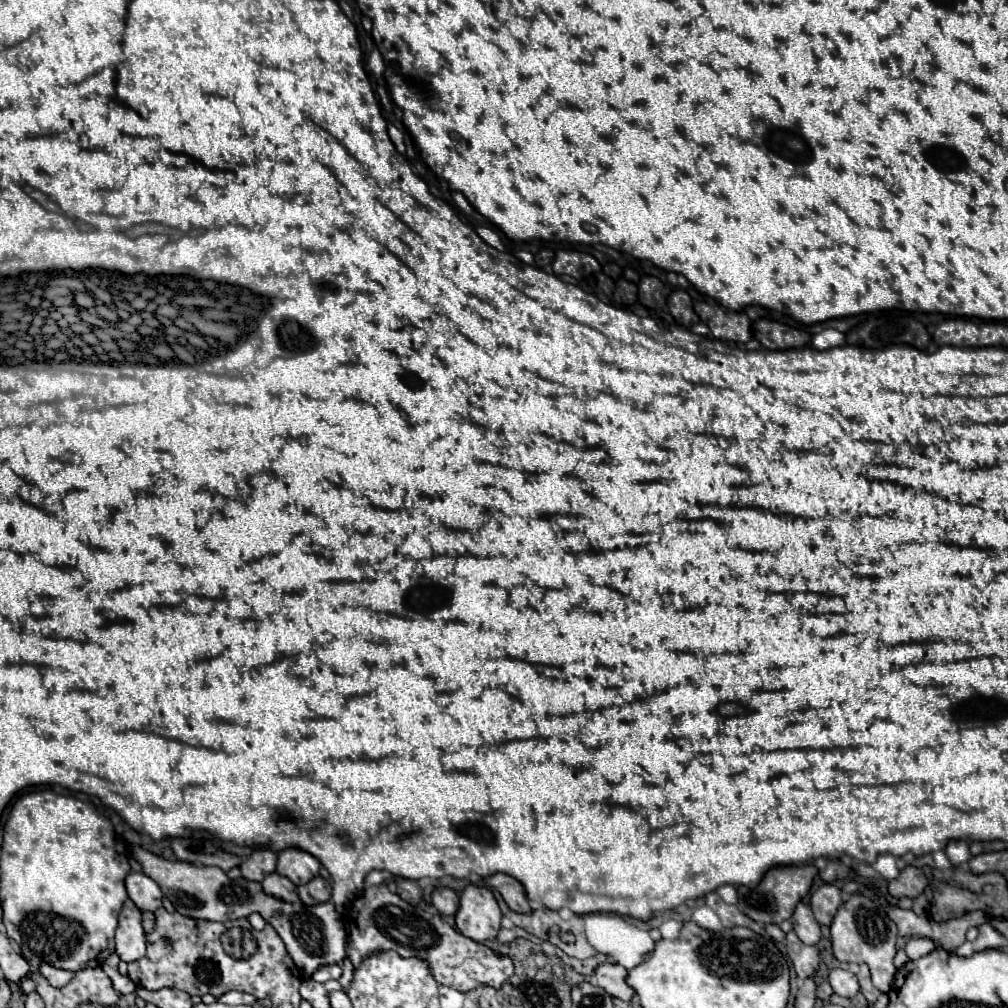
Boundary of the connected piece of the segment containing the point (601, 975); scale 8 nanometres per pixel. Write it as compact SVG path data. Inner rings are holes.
M602 963L596 969L598 987L602 987L612 997L618 997L622 1001L632 1001L636 997L636 991L626 983L626 975L628 975L628 971L622 965Z

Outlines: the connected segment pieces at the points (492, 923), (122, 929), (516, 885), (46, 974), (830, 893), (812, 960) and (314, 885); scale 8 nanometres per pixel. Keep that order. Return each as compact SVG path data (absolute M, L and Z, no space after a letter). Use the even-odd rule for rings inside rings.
M468 885L460 895L460 909L456 913L458 931L472 941L494 939L500 931L500 907L486 887Z
M126 901L120 911L118 927L114 935L116 955L124 963L138 961L146 953L144 941L146 941L146 935L142 929L142 913L136 909L136 905L132 905L132 901Z
M494 873L492 877L488 877L488 885L494 887L504 897L506 905L512 911L516 911L516 913L532 913L526 891L524 891L522 883L516 881L514 877L510 877L506 873Z
M42 963L42 965L40 965L40 973L42 973L42 977L44 977L52 987L64 987L64 985L74 977L74 973L72 973L72 971L56 969L56 967L46 965L46 963Z
M822 885L810 897L810 907L820 925L830 925L836 909L842 905L842 893L836 885Z
M790 931L786 935L786 947L788 947L788 955L794 963L794 969L796 969L796 975L800 979L808 979L808 977L814 977L818 967L820 967L820 949L818 947L810 947L810 945L804 945L794 931Z
M316 877L306 885L300 885L300 901L304 905L318 905L324 901L330 901L330 883Z

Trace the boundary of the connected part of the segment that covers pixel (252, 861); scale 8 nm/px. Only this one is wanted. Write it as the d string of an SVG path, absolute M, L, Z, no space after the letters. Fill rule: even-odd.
M258 849L254 851L248 861L244 861L240 865L240 871L242 871L242 877L248 879L248 881L262 881L268 873L274 873L276 869L276 859L278 855L270 849Z

